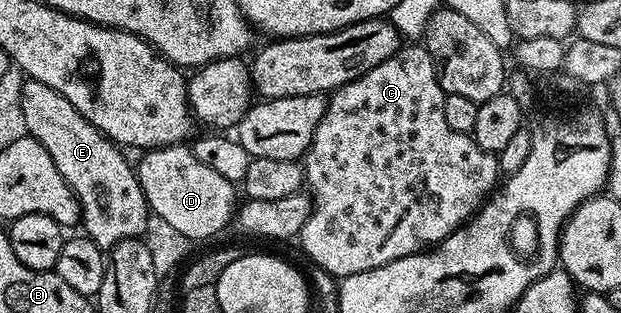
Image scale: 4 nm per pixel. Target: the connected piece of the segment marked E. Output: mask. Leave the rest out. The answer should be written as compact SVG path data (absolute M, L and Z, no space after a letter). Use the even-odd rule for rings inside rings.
M25 78L19 84L21 111L27 134L40 142L50 153L50 161L62 173L66 185L80 203L83 234L102 249L111 249L123 239L138 239L145 233L150 220L148 202L142 193L140 179L123 150L100 132L62 93L42 85L42 81Z

